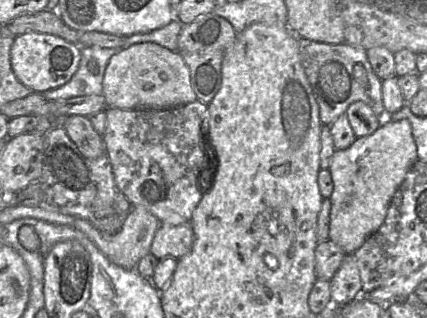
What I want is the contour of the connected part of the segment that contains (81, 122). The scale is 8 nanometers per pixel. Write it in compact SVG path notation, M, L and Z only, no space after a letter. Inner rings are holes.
M87 116L67 117L63 127L85 157L94 159L105 153L103 138L95 131Z

